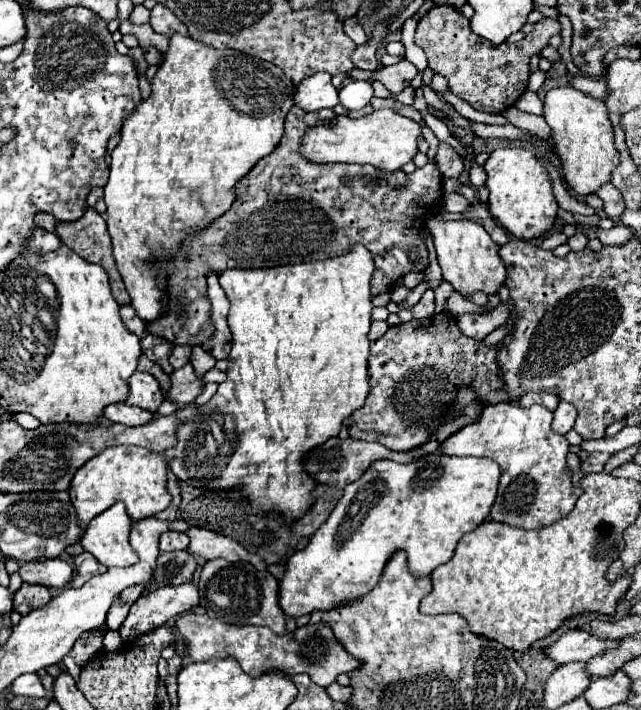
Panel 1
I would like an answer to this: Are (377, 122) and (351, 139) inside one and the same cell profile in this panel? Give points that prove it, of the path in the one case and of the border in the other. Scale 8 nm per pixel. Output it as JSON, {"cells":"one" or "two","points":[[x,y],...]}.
{"cells":"one","points":[[363,128]]}

